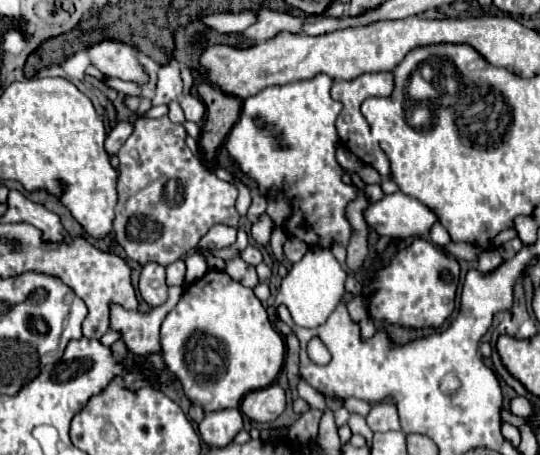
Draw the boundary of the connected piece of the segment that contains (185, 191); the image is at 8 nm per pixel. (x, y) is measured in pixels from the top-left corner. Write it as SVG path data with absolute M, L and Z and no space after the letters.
M139 117L131 137L125 141L119 157L119 203L115 207L115 235L125 253L145 265L155 261L163 267L183 259L195 251L199 239L217 223L237 227L239 213L235 211L237 187L221 181L213 169L191 153L185 143L187 131L175 125L169 117L149 119Z

